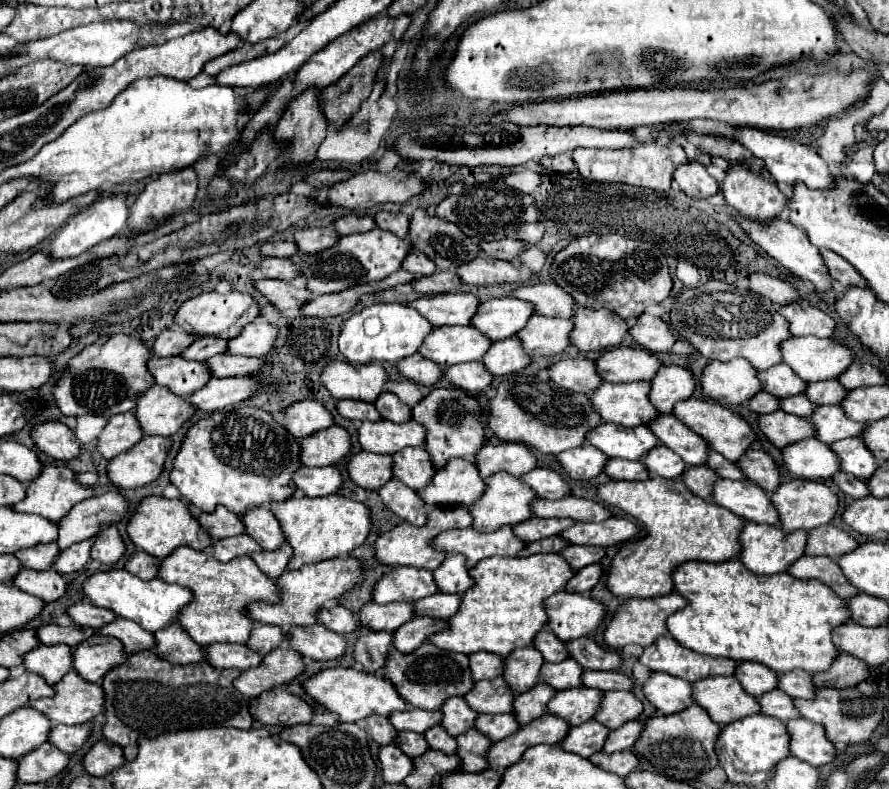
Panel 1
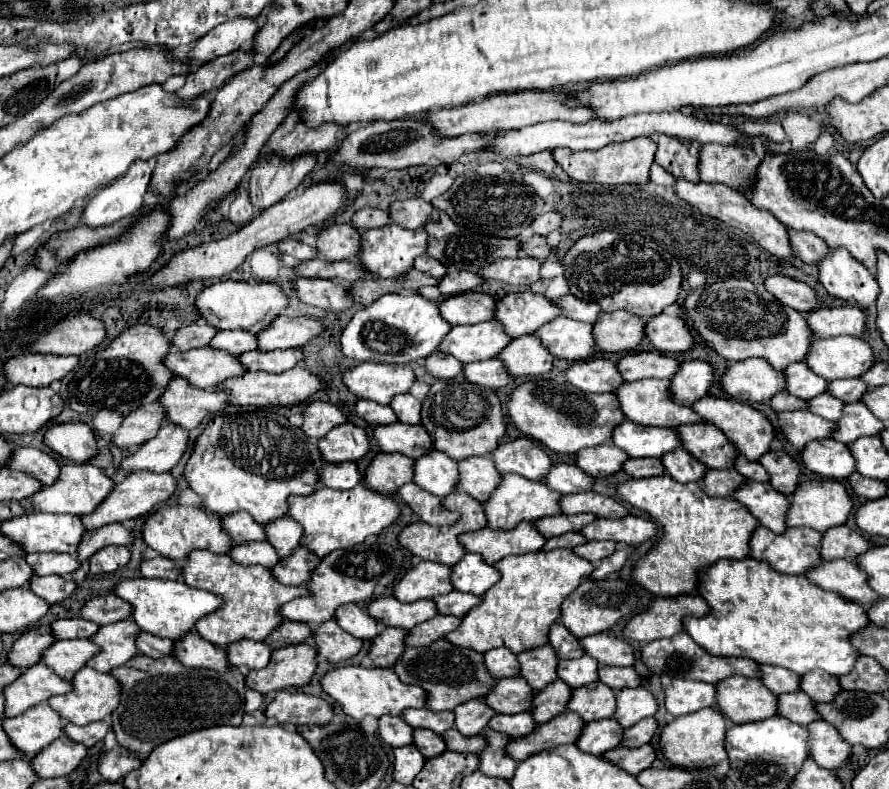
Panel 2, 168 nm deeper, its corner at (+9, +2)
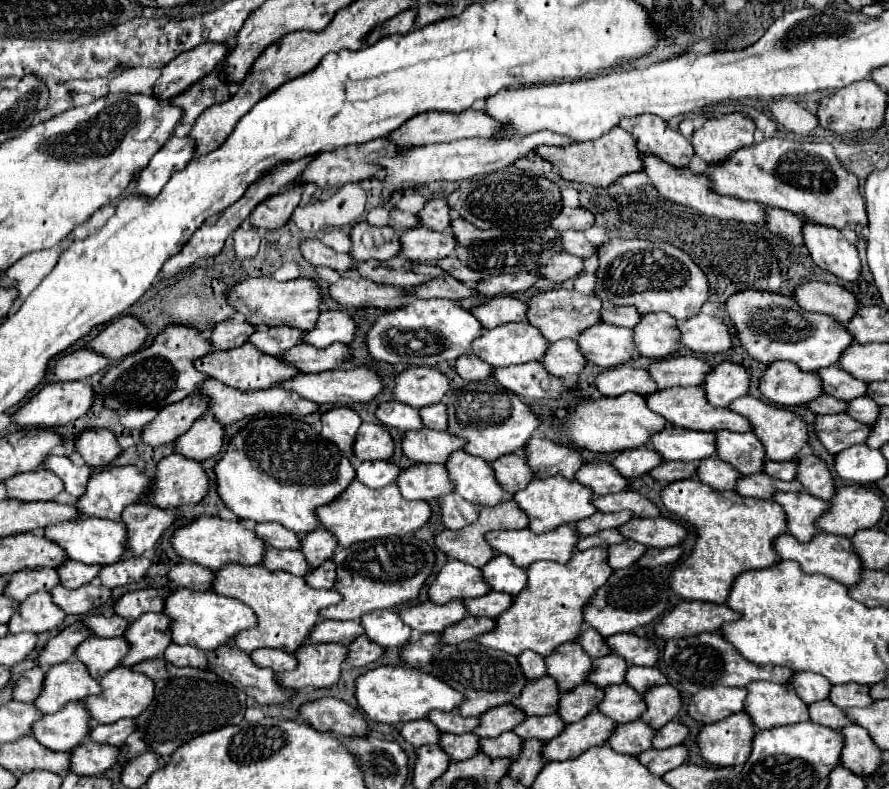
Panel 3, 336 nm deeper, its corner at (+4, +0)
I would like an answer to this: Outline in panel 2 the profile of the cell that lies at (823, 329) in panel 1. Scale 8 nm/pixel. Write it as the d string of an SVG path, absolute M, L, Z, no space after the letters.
M855 305L815 309L807 317L807 325L813 329L813 337L861 337L867 331L867 313Z

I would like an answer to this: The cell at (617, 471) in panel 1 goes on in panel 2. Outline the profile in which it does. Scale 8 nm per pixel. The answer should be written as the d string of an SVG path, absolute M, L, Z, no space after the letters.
M641 457L641 459L629 459L625 463L625 473L629 473L635 479L643 479L643 477L657 477L665 473L665 467L661 465L661 459L653 459L653 457Z

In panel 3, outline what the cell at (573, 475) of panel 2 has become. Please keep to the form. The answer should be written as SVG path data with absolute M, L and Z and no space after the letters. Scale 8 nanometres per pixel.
M586 463L574 477L580 485L592 489L594 495L608 495L624 491L628 481L608 463Z

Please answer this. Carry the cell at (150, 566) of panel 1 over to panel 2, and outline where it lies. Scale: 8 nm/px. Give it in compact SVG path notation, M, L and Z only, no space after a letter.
M155 557L155 559L145 559L141 563L141 573L145 577L179 579L181 577L181 565L177 561L167 559L167 557Z

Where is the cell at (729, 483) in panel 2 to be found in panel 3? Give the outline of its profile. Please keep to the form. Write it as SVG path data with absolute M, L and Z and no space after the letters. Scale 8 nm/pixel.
M754 473L754 475L742 475L736 481L736 493L742 497L756 497L756 499L770 499L774 491L802 491L804 487L798 485L798 481L784 483L770 479L766 473Z

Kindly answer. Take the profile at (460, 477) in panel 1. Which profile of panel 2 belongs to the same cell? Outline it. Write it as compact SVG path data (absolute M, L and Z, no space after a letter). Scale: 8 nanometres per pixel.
M491 455L481 457L469 457L459 463L459 485L457 491L469 493L477 501L487 501L489 493L497 489L497 483L501 483L501 473L497 471Z

